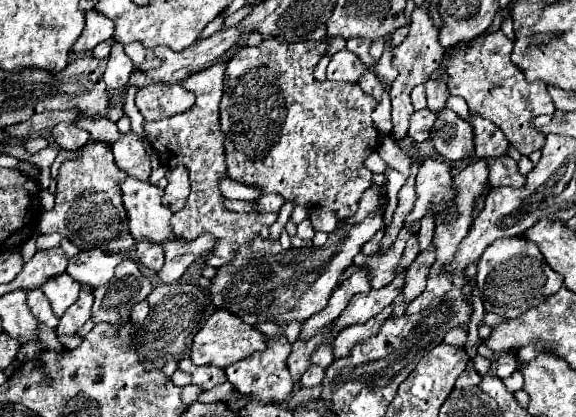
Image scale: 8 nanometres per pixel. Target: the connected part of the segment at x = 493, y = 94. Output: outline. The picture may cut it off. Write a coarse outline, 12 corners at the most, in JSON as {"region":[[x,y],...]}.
{"region":[[502,31],[448,51],[450,95],[494,121],[522,155],[556,107],[512,63]]}

